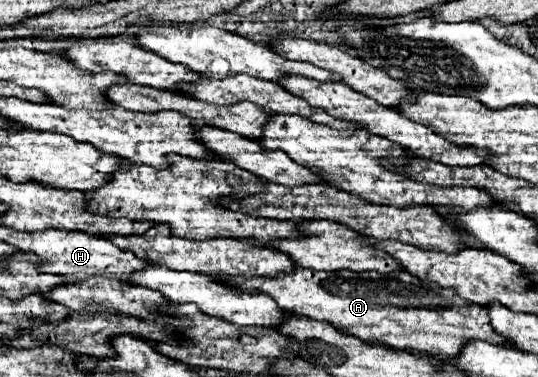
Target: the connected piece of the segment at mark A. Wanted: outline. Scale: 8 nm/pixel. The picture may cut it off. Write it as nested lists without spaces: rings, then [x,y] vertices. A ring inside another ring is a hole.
[[[297,269],[293,275],[279,275],[279,279],[225,279],[239,289],[257,289],[269,293],[281,309],[293,315],[303,315],[317,321],[333,323],[339,329],[351,331],[355,337],[389,347],[411,349],[429,355],[457,357],[471,341],[487,341],[491,345],[513,345],[503,335],[495,333],[489,323],[487,309],[461,299],[455,289],[443,289],[437,283],[417,279],[407,271],[381,275],[377,271],[311,271]]]

